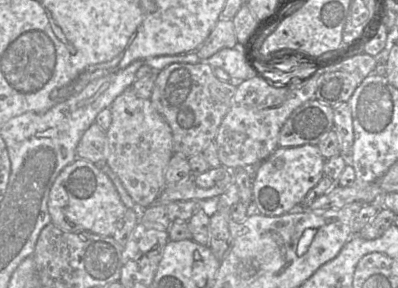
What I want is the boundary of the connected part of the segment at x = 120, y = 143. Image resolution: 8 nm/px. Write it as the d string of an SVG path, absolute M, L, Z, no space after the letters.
M131 86L110 106L112 120L106 133L105 162L118 176L138 209L158 201L166 188L165 171L174 154L172 130L150 99L138 98Z

